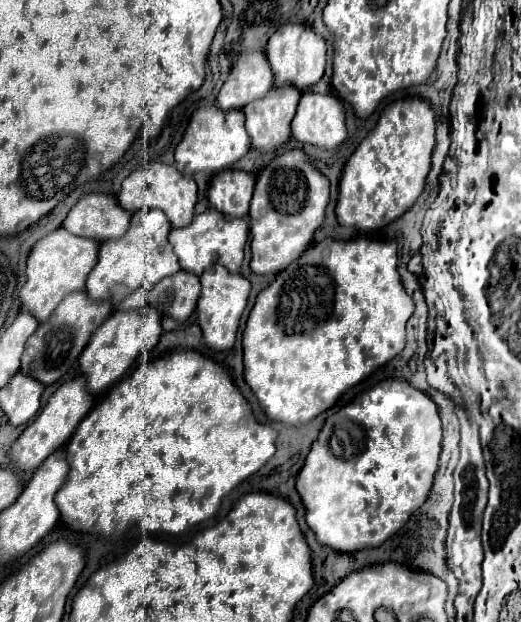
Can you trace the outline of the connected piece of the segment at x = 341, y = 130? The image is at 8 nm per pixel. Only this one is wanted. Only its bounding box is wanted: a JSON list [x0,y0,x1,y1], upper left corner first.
[291,92,347,148]

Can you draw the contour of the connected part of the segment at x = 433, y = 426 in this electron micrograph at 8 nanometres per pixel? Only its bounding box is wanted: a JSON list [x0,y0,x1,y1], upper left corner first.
[297,378,441,552]

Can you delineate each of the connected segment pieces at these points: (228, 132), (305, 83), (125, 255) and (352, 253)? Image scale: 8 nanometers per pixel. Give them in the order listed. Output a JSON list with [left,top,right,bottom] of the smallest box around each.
[[175,106,251,176],[265,24,327,90],[87,210,181,304],[243,238,413,426]]

